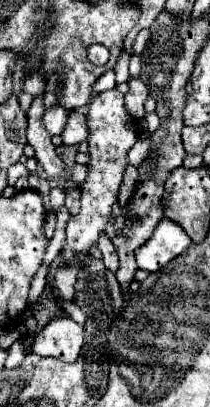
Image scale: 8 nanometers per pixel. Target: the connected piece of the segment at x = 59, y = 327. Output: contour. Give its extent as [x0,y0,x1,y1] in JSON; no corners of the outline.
[34,317,84,363]

